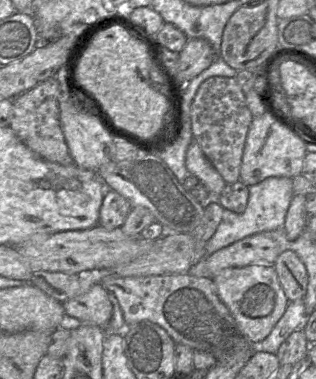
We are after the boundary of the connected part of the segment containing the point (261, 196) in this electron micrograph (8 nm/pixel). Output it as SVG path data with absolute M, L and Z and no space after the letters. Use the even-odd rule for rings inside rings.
M269 177L258 184L250 186L247 206L243 213L237 214L227 209L223 210L220 224L213 236L205 244L205 256L211 255L217 250L247 236L282 230L293 197L293 184L290 178Z

